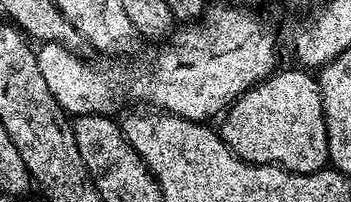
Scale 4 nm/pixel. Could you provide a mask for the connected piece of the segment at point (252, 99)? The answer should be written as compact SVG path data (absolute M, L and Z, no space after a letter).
M304 69L295 70L277 70L268 78L263 79L261 83L249 87L244 94L237 97L235 103L223 112L224 124L219 124L218 130L224 139L224 144L237 157L248 163L271 163L298 173L323 171L329 166L329 161L326 117L320 96L320 85L315 74Z

